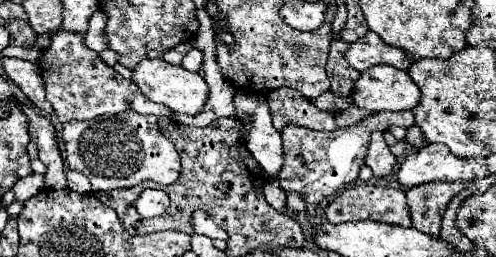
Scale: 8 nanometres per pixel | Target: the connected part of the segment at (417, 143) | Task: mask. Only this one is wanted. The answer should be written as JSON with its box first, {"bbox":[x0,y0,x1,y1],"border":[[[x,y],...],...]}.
{"bbox":[405,125,429,149],"border":[[[411,125],[411,127],[407,129],[405,143],[411,145],[413,149],[423,149],[423,145],[429,145],[429,143],[423,143],[423,133],[421,133],[419,127],[415,127],[415,125]]]}

